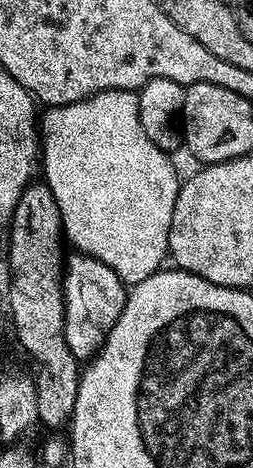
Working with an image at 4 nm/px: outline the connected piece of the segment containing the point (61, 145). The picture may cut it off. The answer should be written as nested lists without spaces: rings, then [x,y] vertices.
[[[107,90],[94,96],[83,98],[79,102],[70,104],[54,104],[46,107],[39,116],[39,168],[45,176],[43,182],[55,194],[55,202],[59,206],[61,215],[61,226],[63,236],[66,241],[69,240],[74,245],[76,251],[95,258],[103,262],[103,266],[111,266],[115,274],[126,284],[132,286],[143,282],[143,278],[151,278],[162,267],[161,264],[169,256],[169,227],[171,226],[171,214],[175,210],[175,198],[177,192],[182,186],[182,181],[177,180],[177,168],[172,164],[170,153],[164,152],[151,138],[147,138],[147,130],[143,130],[143,122],[139,118],[139,98],[136,91],[127,90]]]

